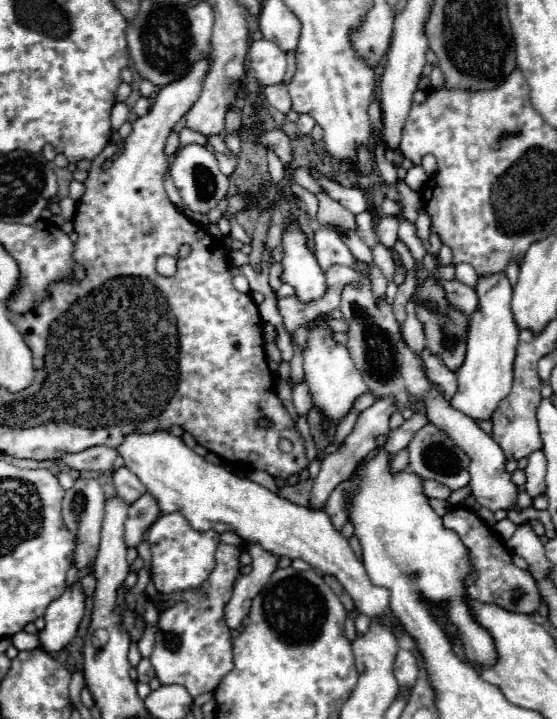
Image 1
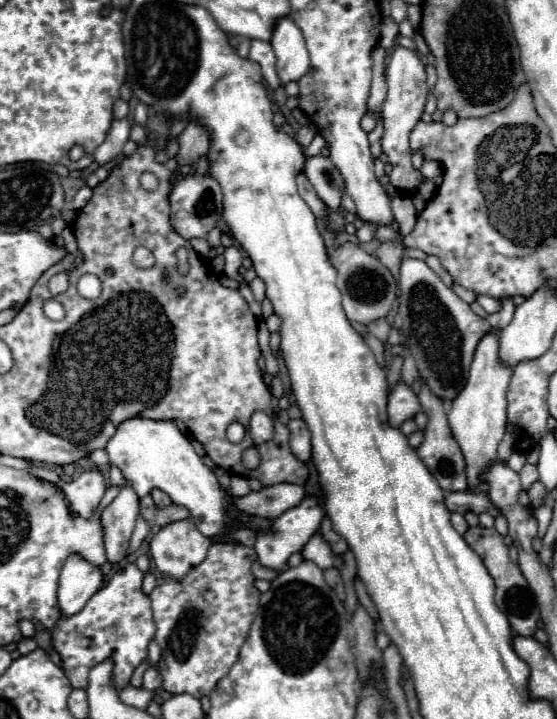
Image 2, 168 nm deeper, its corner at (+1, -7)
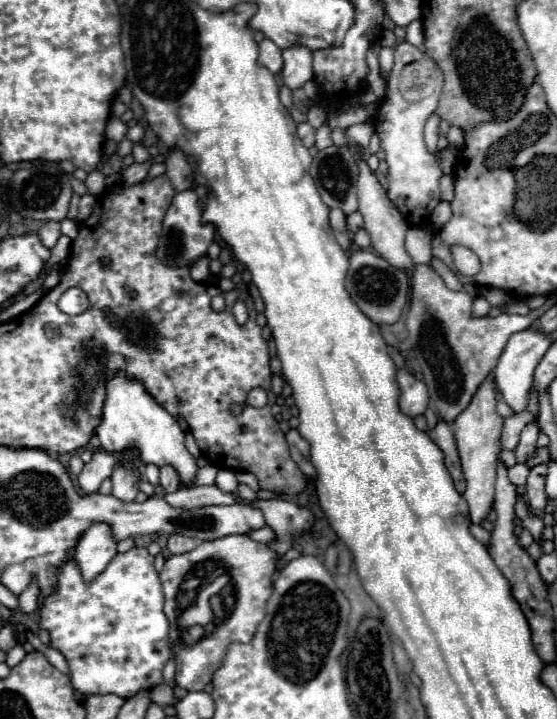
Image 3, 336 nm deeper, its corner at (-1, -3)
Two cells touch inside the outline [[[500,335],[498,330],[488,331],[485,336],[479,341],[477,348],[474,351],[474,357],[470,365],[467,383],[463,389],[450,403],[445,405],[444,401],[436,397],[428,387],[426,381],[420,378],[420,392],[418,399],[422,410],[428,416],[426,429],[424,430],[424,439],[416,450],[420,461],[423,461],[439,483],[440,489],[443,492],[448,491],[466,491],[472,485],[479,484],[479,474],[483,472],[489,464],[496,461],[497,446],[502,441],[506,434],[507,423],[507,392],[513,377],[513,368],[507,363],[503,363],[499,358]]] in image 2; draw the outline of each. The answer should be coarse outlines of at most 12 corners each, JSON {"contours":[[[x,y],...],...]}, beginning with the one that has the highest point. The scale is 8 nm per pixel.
{"contours":[[[498,330],[474,351],[467,383],[447,403],[471,486],[506,434],[513,368]],[[420,379],[428,416],[416,450],[443,492],[471,488],[447,405]]]}

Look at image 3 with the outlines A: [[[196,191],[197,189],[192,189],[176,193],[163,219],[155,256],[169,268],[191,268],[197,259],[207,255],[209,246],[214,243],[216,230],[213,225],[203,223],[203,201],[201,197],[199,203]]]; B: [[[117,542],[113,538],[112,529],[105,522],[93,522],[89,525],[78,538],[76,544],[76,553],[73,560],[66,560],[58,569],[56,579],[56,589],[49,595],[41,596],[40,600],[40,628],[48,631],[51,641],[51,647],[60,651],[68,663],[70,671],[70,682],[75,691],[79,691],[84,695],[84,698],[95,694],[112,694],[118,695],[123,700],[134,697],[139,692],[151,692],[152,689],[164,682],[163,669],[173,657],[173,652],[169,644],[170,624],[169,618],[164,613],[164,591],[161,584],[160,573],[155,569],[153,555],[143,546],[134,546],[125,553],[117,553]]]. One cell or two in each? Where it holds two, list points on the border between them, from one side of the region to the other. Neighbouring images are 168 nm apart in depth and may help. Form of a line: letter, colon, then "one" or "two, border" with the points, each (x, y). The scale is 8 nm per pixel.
A: one
B: two, border (116, 552), (92, 581), (87, 581), (80, 575), (77, 563), (73, 558)

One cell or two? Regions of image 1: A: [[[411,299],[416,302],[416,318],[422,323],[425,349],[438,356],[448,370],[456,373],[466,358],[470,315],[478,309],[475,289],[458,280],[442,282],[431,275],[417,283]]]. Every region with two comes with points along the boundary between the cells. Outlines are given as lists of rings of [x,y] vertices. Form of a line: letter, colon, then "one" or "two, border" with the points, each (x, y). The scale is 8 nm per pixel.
A: two, border (439, 281), (447, 299), (458, 309), (469, 315)

